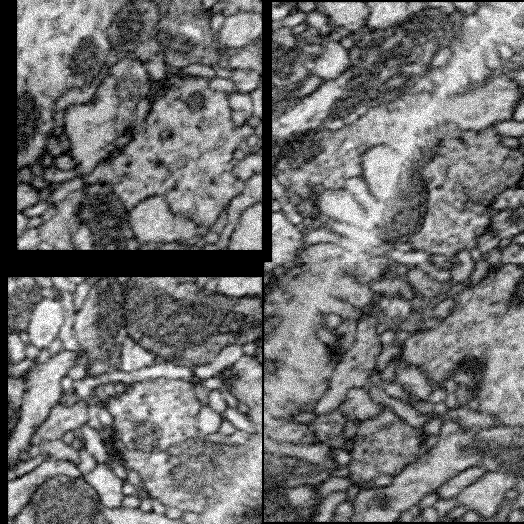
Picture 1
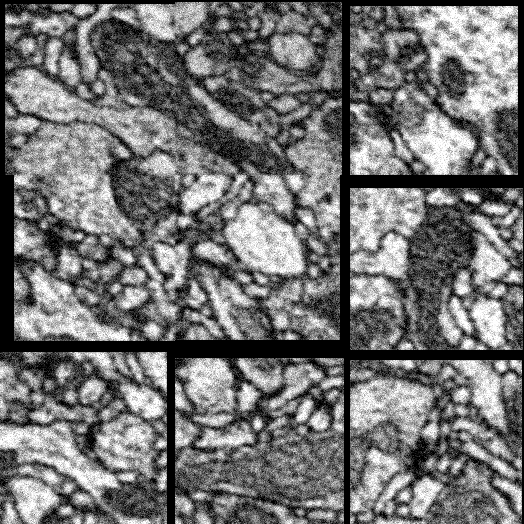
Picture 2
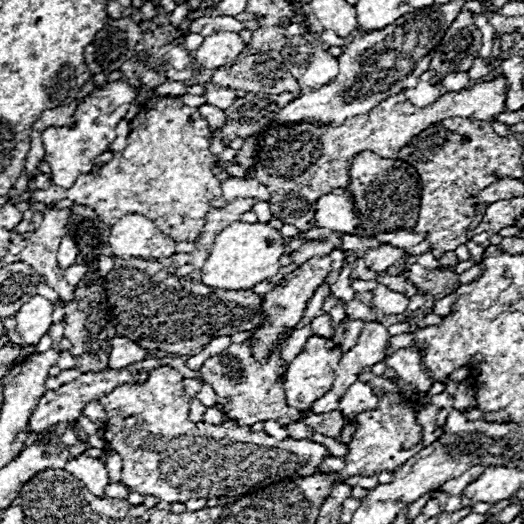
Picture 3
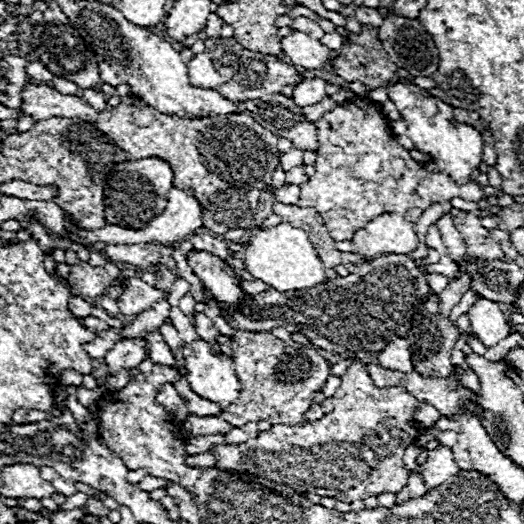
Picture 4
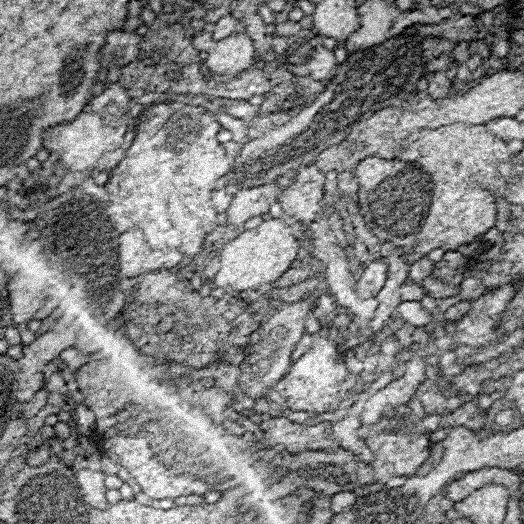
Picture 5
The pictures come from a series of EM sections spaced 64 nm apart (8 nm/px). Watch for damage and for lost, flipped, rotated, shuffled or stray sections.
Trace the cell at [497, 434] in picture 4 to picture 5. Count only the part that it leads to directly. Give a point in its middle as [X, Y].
[60, 336]

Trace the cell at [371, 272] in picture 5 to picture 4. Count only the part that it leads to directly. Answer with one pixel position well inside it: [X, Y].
[143, 256]

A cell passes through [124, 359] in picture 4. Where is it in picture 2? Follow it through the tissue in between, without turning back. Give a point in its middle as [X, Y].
[91, 392]

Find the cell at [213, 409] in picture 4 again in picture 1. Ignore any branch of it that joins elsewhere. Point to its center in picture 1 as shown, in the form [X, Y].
[353, 369]

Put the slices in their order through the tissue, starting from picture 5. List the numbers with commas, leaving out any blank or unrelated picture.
5, 2, 1, 3, 4

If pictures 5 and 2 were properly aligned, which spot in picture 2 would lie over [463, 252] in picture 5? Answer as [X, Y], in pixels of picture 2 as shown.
[79, 236]

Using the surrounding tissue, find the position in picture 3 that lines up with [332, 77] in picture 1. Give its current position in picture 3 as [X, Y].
[318, 82]

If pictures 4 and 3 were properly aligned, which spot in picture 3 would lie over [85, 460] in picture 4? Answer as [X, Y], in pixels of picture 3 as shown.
[438, 460]

